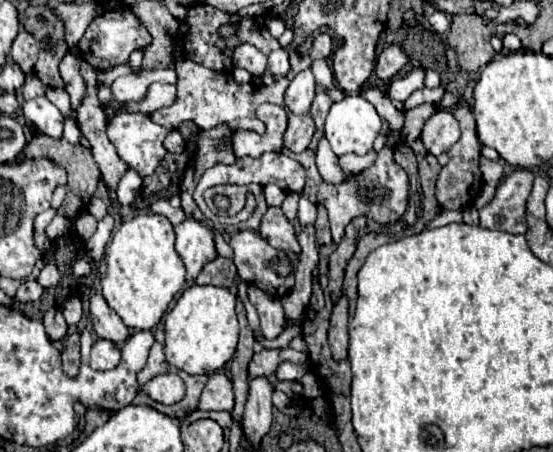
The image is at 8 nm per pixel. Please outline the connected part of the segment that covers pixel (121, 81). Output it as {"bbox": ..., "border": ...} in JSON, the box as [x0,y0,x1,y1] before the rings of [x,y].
{"bbox":[112,68,178,104],"border":[[[164,68],[164,70],[150,70],[150,72],[140,72],[140,74],[126,74],[126,76],[118,76],[112,82],[112,94],[120,104],[126,102],[134,102],[134,100],[142,100],[146,96],[146,90],[152,82],[168,82],[168,84],[176,84],[178,76],[176,70],[172,68]]]}

